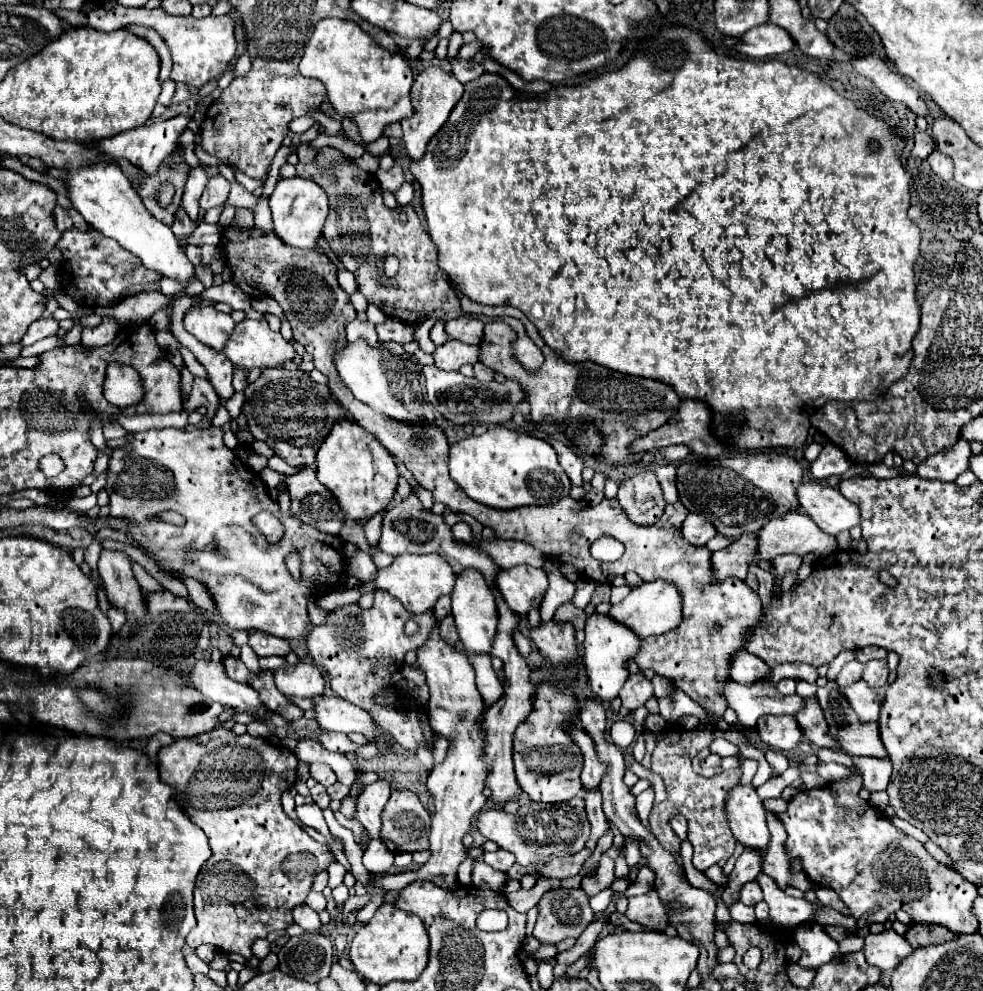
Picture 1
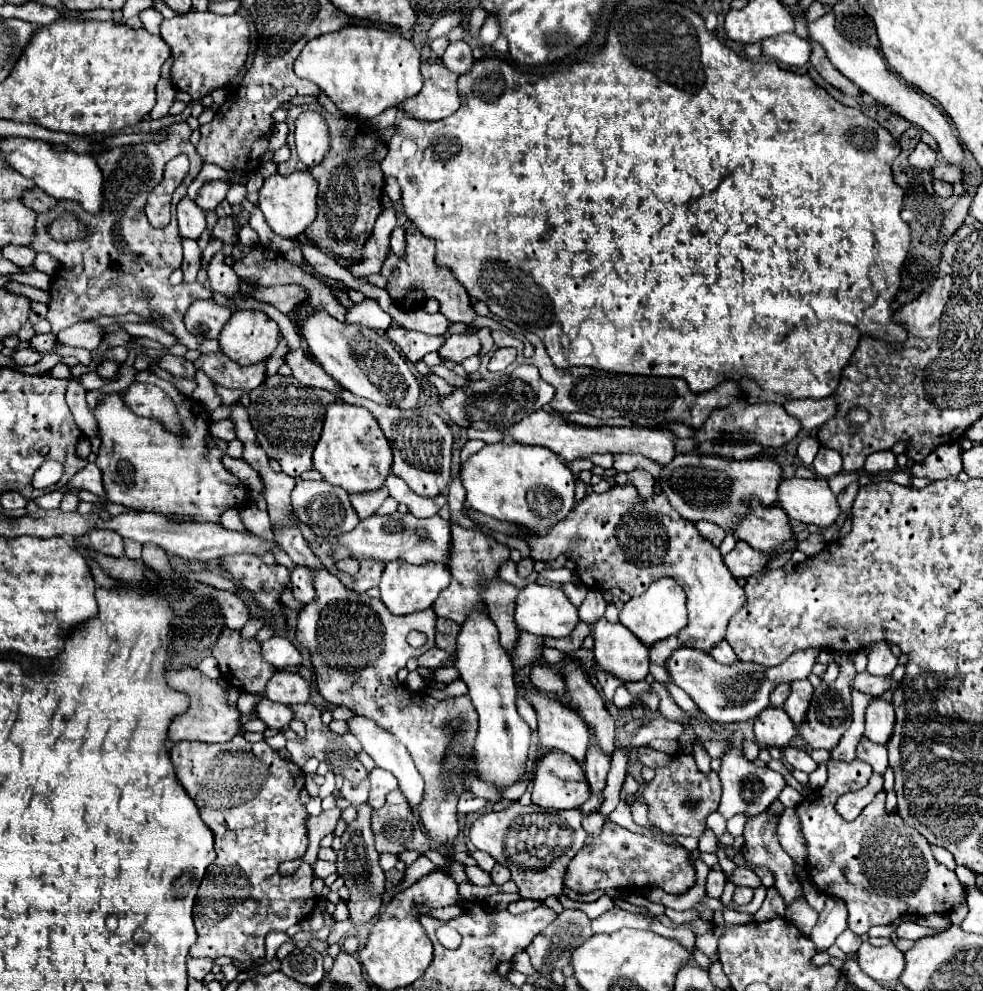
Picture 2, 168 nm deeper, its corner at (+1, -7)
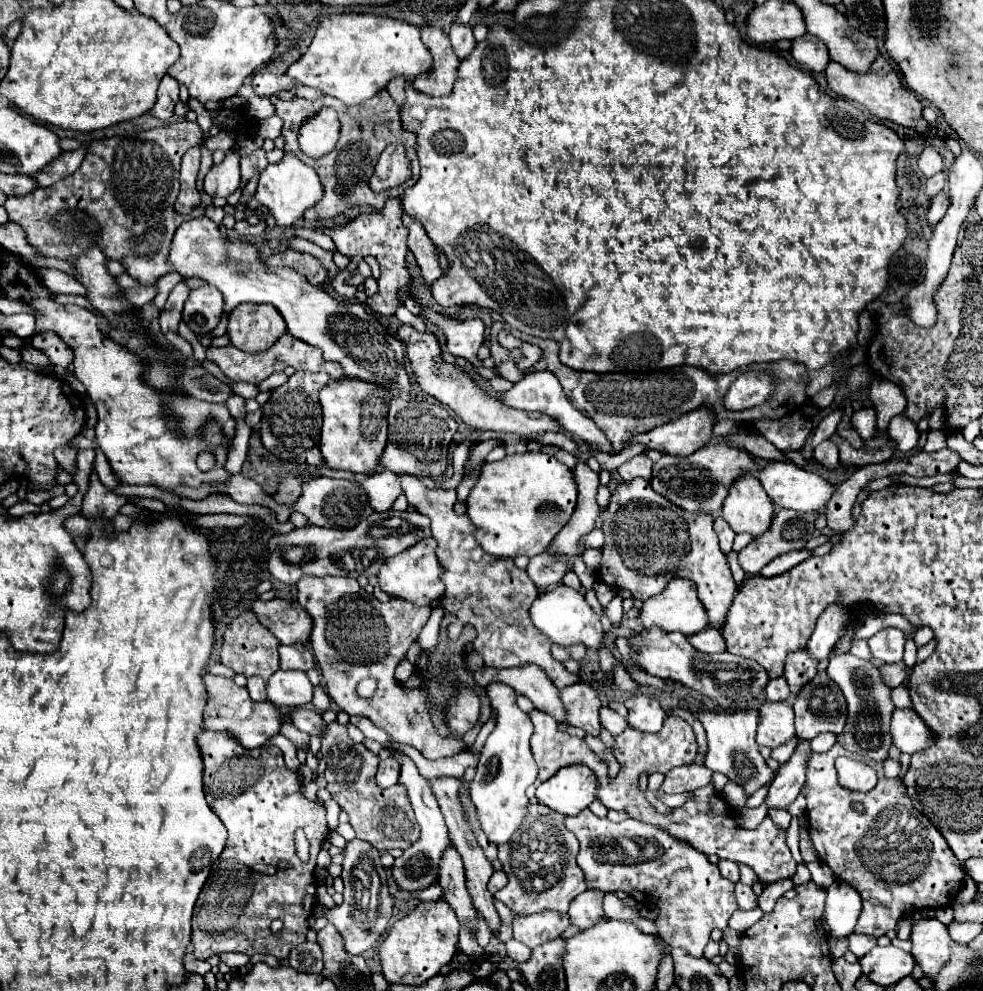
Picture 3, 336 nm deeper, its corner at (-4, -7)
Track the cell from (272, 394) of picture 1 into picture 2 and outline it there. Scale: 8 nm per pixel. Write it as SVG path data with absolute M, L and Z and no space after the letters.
M272 375L266 377L260 387L250 391L250 423L262 443L266 455L276 459L284 473L300 477L304 471L312 471L312 453L320 439L324 425L324 411L328 403L334 403L336 395L316 387L304 387L294 377Z

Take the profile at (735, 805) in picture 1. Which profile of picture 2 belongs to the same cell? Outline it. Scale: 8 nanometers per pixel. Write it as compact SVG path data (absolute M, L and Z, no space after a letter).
M736 735L734 737L734 743L736 743L736 749L734 751L728 751L724 757L722 757L722 769L720 769L720 781L722 781L722 799L720 799L720 807L718 807L718 813L724 817L724 819L732 819L734 815L742 813L746 815L748 819L760 815L766 811L766 807L776 801L778 793L782 791L782 787L786 785L784 777L768 767L756 767L752 761L748 761L742 753L740 753L740 741L742 737Z

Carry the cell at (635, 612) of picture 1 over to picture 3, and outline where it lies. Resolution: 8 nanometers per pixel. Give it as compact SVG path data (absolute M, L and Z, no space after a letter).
M675 577L665 591L643 603L639 619L643 627L657 625L665 631L679 631L683 635L699 633L709 625L705 607L697 599L697 587L693 581Z

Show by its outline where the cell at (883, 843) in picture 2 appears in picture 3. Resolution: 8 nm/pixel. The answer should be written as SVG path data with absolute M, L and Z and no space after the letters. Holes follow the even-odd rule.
M835 743L827 753L815 753L807 765L807 781L805 781L805 787L801 789L801 793L807 799L809 833L811 833L813 845L819 853L819 859L833 869L837 879L853 883L853 887L857 887L857 891L863 897L863 911L859 915L855 931L873 935L873 937L881 937L887 931L893 931L901 917L911 915L919 909L945 905L947 903L945 899L949 899L949 895L953 895L957 891L961 879L965 877L965 869L963 869L961 861L953 855L951 847L945 843L945 837L939 835L935 825L925 815L915 811L915 807L905 791L903 779L885 777L883 761L869 759L865 763L871 765L879 775L879 783L875 785L875 789L867 791L867 793L855 793L855 791L843 789L837 783L837 771L833 765L839 755L849 755L849 751L845 751L845 747ZM853 803L861 803L865 807L865 811L855 811Z

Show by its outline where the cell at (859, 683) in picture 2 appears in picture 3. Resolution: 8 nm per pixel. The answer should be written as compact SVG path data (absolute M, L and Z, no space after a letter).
M901 661L901 663L893 663L893 665L883 665L881 667L881 675L883 675L883 681L889 685L889 687L899 687L905 677L907 677L907 665Z

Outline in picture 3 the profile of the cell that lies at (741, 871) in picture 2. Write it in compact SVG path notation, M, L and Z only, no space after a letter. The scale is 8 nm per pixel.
M719 859L719 869L721 869L721 873L723 873L725 877L729 877L733 883L737 883L739 877L741 877L741 873L739 873L739 865L733 863L733 861Z

